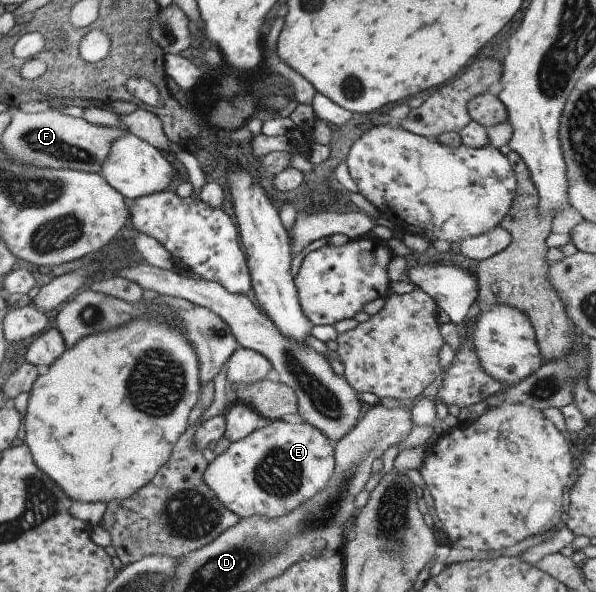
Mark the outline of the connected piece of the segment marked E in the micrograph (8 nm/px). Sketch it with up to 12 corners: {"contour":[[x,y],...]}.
{"contour":[[275,420],[217,455],[204,483],[241,519],[277,518],[335,473],[335,444]]}

